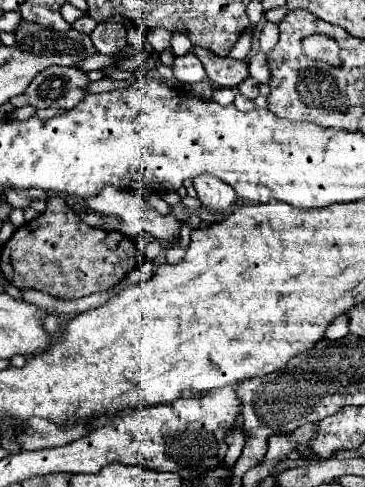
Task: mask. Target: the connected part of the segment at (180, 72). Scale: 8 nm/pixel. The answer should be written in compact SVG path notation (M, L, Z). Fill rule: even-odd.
M188 52L184 56L176 56L172 70L174 70L174 78L180 80L180 82L186 82L186 84L194 84L194 82L206 80L204 66L192 52Z

